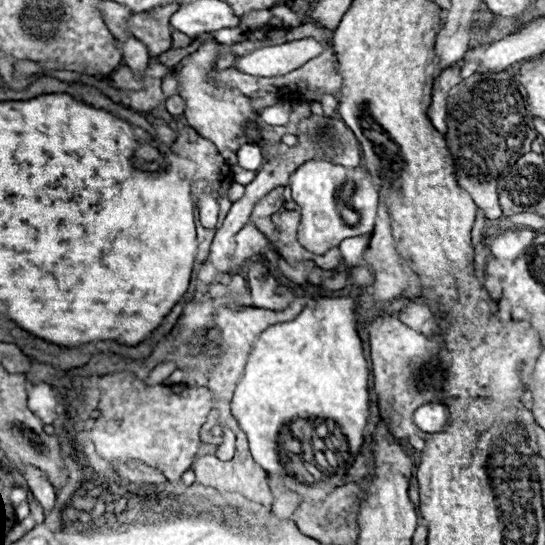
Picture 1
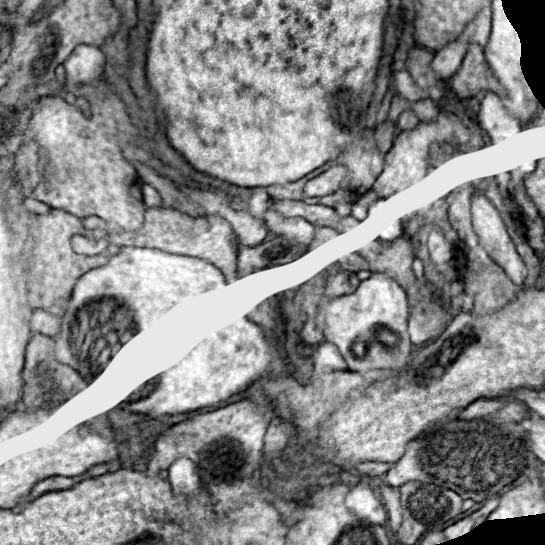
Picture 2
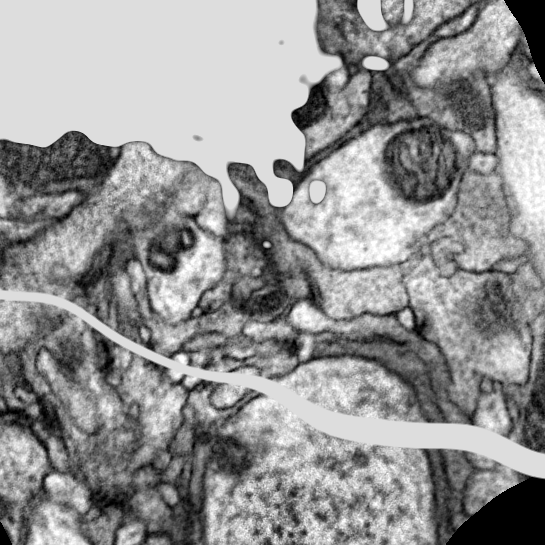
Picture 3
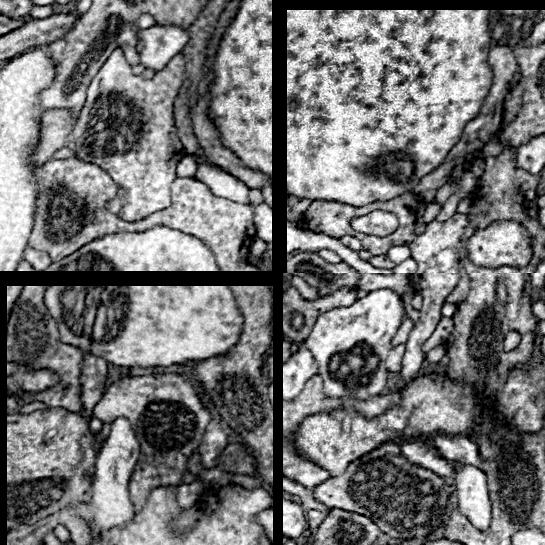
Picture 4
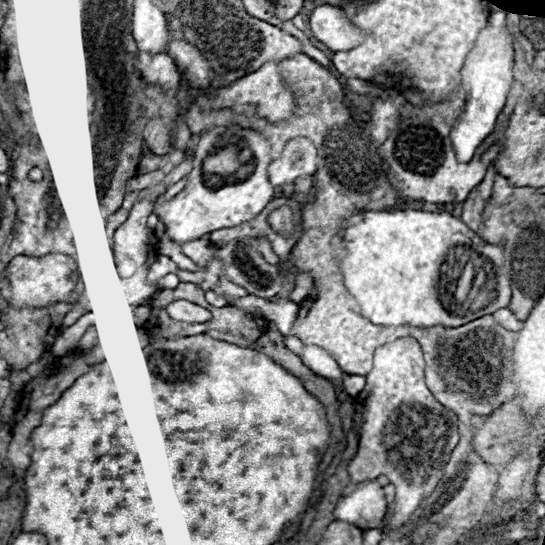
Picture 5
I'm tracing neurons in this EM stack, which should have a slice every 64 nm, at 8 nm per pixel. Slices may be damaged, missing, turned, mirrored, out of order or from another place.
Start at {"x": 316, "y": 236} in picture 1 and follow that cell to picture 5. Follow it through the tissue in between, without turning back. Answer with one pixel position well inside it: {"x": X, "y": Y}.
{"x": 185, "y": 216}

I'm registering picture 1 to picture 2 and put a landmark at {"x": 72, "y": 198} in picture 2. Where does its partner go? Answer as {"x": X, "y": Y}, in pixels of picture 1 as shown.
{"x": 182, "y": 447}

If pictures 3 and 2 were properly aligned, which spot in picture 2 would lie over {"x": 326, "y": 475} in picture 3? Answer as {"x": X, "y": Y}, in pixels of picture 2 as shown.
{"x": 250, "y": 78}

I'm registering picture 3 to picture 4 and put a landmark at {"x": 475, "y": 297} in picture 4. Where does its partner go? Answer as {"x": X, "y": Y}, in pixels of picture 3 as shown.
{"x": 96, "y": 379}

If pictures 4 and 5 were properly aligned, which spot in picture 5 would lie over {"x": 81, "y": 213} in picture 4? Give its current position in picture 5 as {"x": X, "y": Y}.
{"x": 459, "y": 357}

